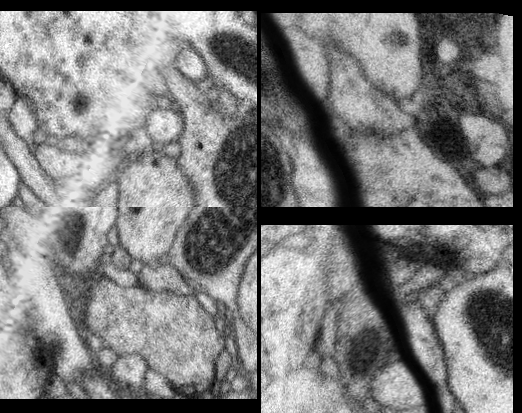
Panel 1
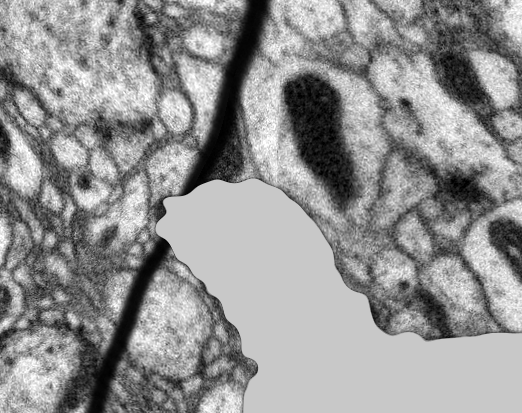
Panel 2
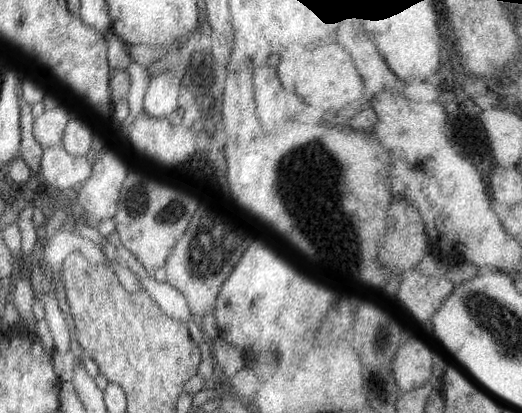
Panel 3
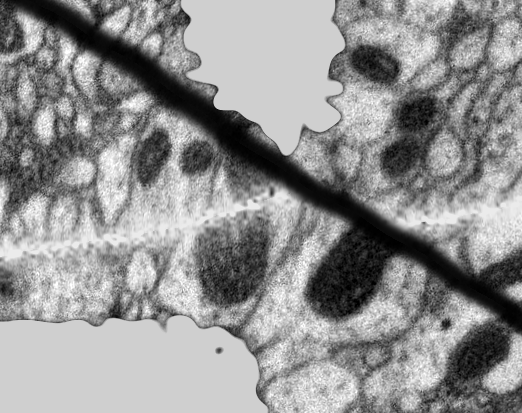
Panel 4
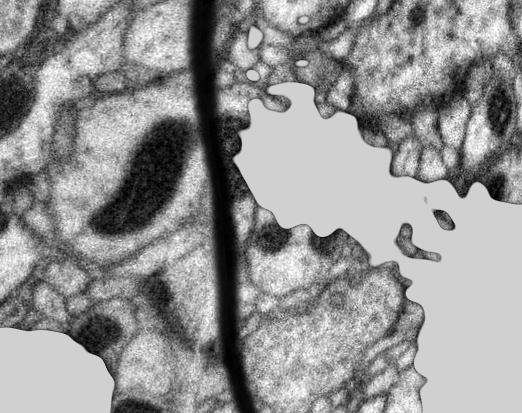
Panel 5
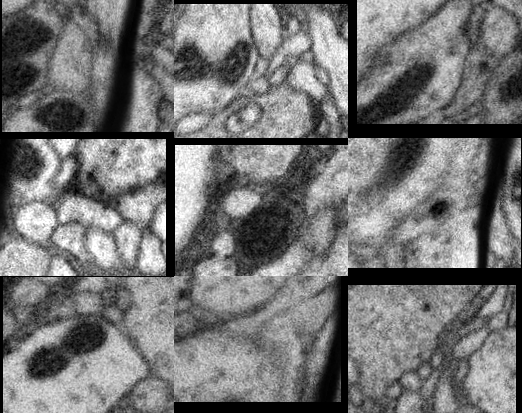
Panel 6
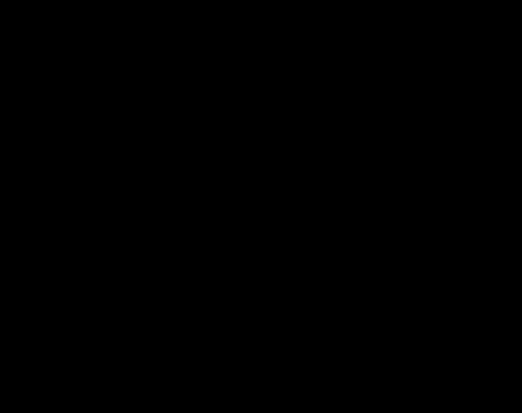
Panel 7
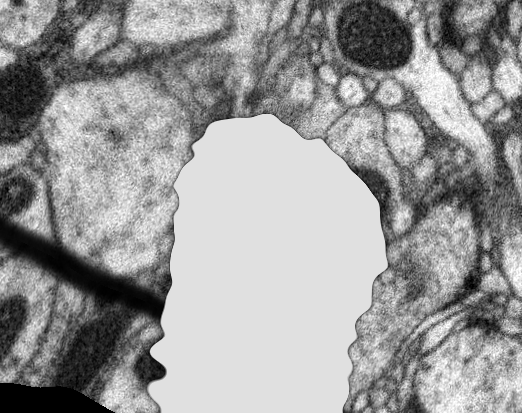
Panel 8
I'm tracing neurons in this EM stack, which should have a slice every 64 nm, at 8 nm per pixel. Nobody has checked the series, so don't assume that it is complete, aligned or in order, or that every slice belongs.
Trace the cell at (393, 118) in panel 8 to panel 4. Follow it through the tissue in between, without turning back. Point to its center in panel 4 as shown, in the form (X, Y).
(111, 179)

